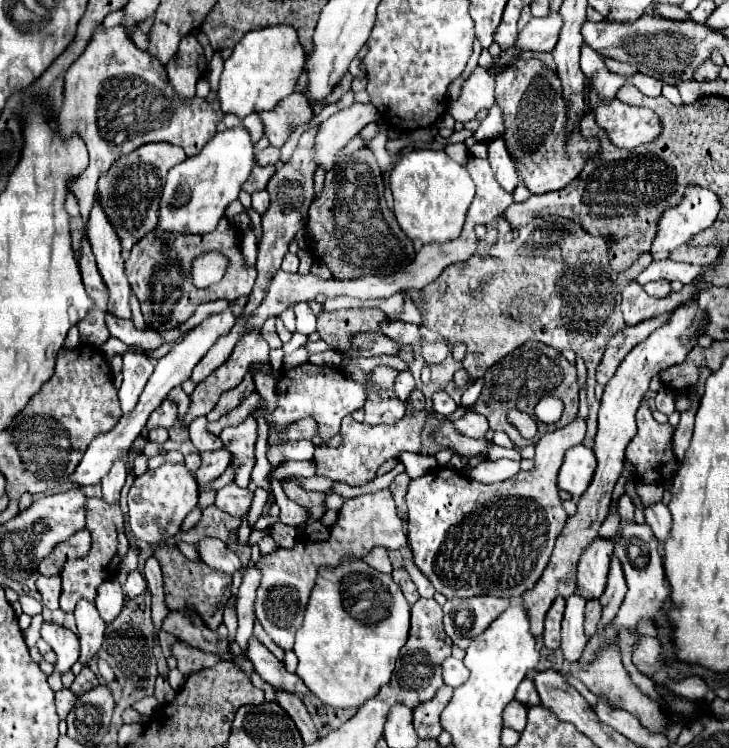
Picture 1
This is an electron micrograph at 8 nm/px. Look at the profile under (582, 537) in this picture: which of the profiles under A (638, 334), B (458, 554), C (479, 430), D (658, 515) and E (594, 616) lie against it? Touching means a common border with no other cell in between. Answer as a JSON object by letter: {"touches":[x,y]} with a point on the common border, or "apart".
{"A":{"touches":[635,345]},"B":{"touches":[549,558]},"C":"apart","D":"apart","E":"apart"}

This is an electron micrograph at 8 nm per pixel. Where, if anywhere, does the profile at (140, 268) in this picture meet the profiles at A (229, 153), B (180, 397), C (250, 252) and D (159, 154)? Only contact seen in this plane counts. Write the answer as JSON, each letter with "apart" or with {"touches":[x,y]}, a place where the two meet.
{"A":{"touches":[189,232]},"B":"apart","C":{"touches":[243,254]},"D":{"touches":[142,238]}}

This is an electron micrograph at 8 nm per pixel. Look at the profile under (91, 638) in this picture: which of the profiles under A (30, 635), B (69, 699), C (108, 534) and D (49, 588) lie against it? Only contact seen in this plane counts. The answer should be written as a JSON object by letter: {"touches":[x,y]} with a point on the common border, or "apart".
{"A":"apart","B":"apart","C":{"touches":[80,598]},"D":"apart"}

